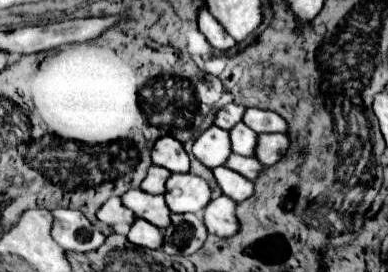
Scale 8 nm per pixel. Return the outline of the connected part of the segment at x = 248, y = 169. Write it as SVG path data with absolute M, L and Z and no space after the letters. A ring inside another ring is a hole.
M231 154L231 156L227 158L227 164L225 164L225 166L231 168L233 172L239 172L241 176L247 176L249 180L255 180L255 178L259 176L261 168L263 168L255 158L249 158L249 156L235 156L235 154Z

